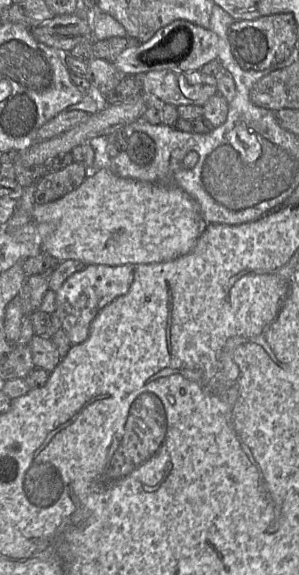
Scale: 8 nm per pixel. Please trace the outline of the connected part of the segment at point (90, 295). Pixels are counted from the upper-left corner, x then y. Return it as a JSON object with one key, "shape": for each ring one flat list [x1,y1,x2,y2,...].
{"shape":[[88,264,82,270,73,273,56,291,55,313,73,345,80,344,88,338,93,319,104,307,129,291,134,280,134,270,135,266,130,264]]}

